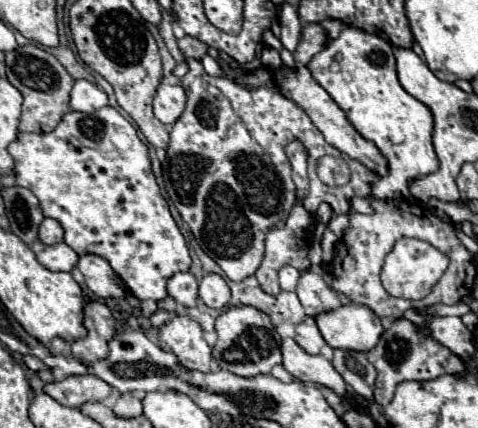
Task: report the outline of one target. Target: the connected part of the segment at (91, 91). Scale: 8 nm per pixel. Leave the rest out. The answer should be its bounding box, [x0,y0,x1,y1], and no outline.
[70,80,108,112]

